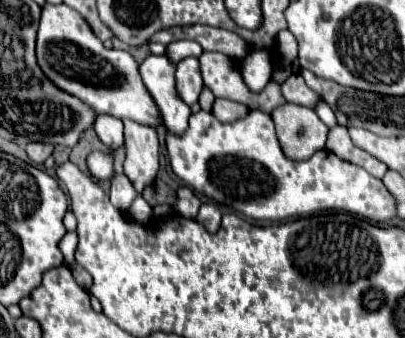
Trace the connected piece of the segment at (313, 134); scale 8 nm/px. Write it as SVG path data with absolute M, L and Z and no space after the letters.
M287 102L274 110L274 123L278 141L292 159L302 161L325 148L329 128L312 109Z

